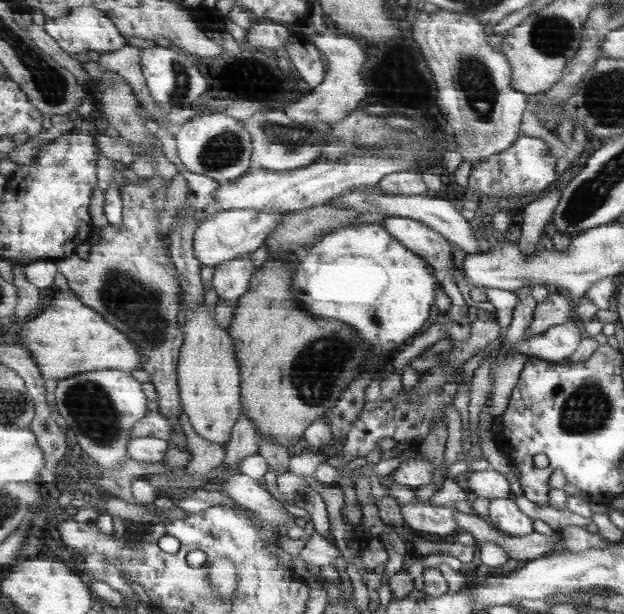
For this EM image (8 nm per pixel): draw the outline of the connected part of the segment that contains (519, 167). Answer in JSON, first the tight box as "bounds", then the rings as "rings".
{"bounds":[467,134,559,202],"rings":[[[521,134],[508,149],[477,163],[470,171],[467,188],[479,193],[484,202],[520,197],[530,192],[540,193],[559,178],[556,159],[549,153],[548,144],[543,139]]]}

